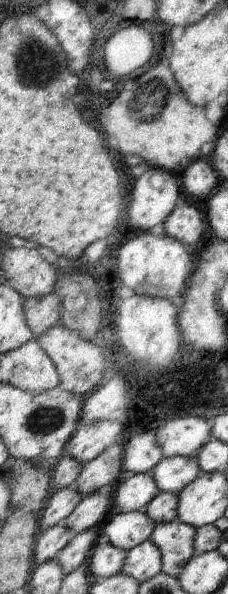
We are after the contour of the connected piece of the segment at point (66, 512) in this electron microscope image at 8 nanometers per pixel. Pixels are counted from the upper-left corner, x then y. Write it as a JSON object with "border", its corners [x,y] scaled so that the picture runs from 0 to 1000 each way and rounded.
{"border":[[[325,818],[232,827],[211,838],[197,857],[167,869],[175,892],[285,879],[360,840],[364,835]]]}

